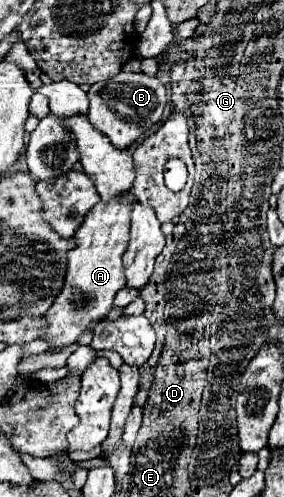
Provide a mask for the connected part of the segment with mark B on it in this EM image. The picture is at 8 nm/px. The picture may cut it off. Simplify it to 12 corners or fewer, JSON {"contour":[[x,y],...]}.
{"contour":[[120,72],[90,92],[90,124],[118,150],[162,122],[156,76]]}

